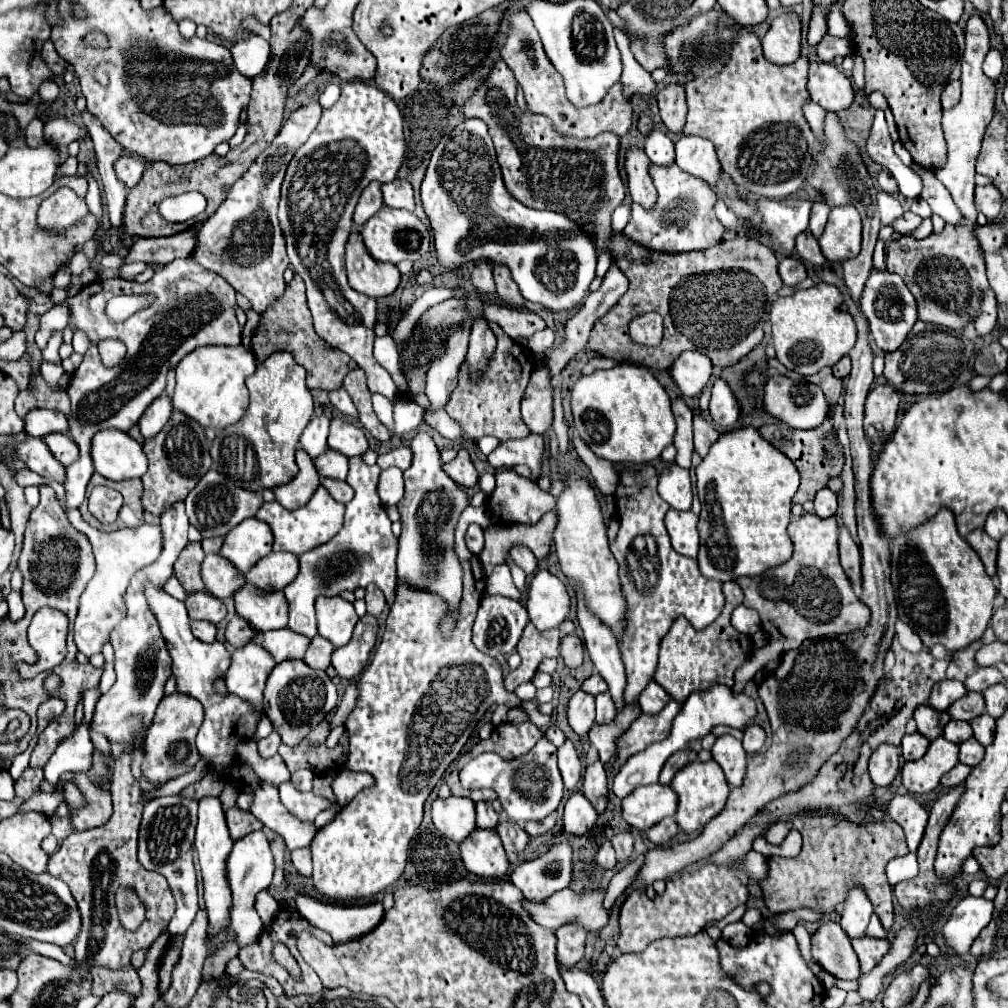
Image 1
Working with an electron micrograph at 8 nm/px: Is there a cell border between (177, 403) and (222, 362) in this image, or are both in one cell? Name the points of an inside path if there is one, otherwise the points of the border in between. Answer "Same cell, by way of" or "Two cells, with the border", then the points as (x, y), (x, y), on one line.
Same cell, by way of (211, 372)

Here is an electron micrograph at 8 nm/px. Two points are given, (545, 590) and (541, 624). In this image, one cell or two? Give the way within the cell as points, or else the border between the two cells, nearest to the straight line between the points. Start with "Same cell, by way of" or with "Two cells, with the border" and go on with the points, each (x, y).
Same cell, by way of (546, 605)

